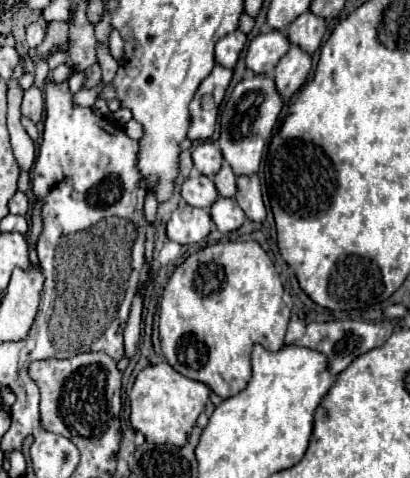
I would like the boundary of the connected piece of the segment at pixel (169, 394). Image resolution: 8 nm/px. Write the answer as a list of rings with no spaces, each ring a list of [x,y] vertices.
[[[166,361],[148,365],[138,373],[130,393],[130,423],[146,437],[146,441],[154,445],[170,443],[182,447],[186,445],[188,435],[194,429],[198,415],[204,411],[208,397],[210,389],[206,385],[180,375]]]

